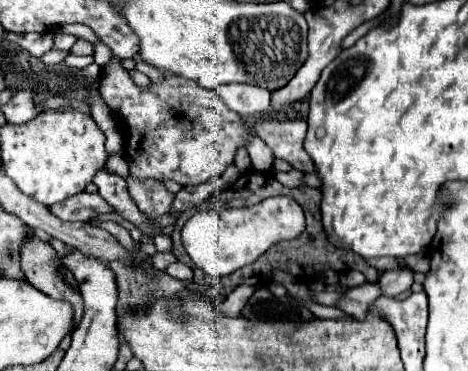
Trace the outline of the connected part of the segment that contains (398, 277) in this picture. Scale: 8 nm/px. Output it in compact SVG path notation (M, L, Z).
M401 269L401 271L385 271L379 279L381 293L385 297L397 297L399 293L407 291L413 285L413 271Z

